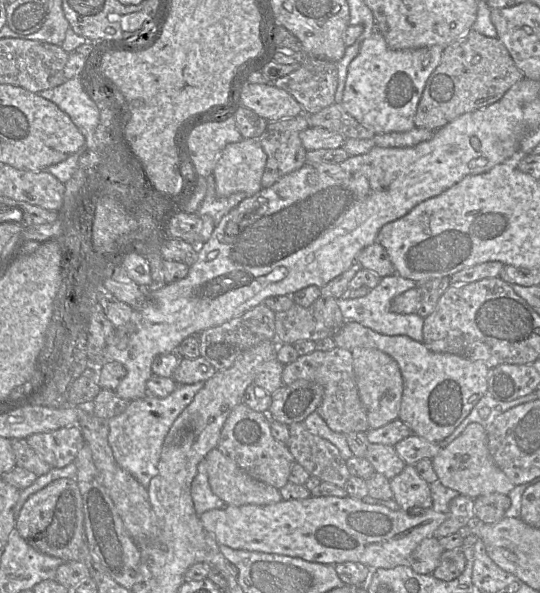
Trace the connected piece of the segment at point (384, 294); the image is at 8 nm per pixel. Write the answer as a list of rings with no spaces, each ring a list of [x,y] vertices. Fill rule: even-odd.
[[[398,274],[382,277],[373,289],[360,298],[338,298],[337,304],[345,322],[354,321],[380,334],[395,336],[406,335],[411,339],[422,342],[424,318],[416,312],[411,314],[398,314],[391,310],[392,300],[403,292],[416,287],[416,282],[406,279]]]

